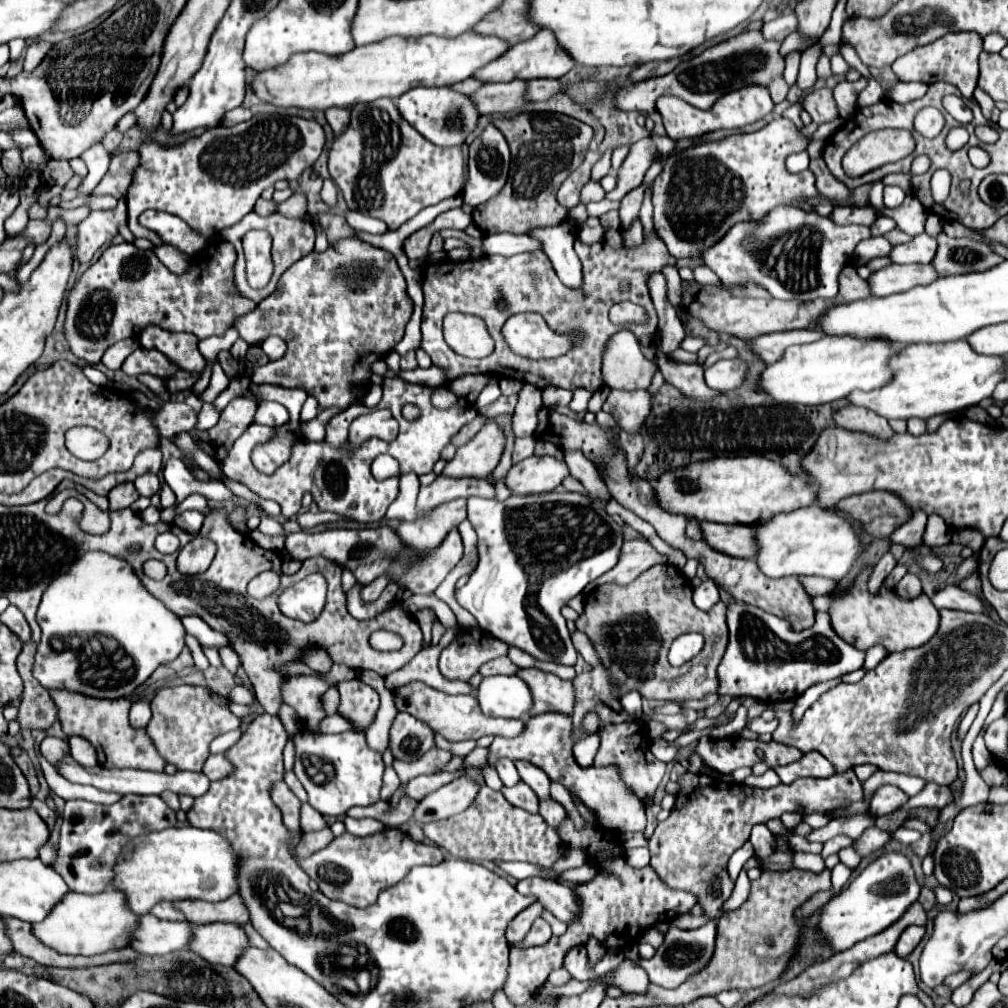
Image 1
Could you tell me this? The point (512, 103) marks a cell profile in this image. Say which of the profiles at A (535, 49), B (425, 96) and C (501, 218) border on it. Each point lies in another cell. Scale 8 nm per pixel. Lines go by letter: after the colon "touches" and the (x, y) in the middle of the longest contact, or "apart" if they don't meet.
A: touches (506, 81)
B: touches (475, 105)
C: touches (507, 115)

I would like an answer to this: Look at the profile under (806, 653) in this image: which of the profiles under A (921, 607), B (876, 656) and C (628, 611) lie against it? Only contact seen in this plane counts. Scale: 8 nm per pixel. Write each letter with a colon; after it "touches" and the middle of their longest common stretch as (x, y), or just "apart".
A: touches (840, 635)
B: touches (864, 659)
C: touches (724, 651)

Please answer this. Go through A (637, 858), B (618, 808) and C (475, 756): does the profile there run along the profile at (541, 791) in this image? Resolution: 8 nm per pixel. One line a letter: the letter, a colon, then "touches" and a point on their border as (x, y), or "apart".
A: apart
B: touches (536, 766)
C: apart

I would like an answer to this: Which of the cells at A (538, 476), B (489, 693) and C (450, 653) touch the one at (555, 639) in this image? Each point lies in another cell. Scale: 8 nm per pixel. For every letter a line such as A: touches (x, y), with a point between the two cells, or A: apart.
A: touches (533, 494)
B: apart
C: touches (494, 636)

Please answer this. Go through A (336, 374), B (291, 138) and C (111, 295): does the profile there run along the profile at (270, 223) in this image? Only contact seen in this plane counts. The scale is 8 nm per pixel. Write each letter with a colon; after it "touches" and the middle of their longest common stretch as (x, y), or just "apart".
A: touches (283, 272)
B: touches (234, 223)
C: touches (233, 271)

